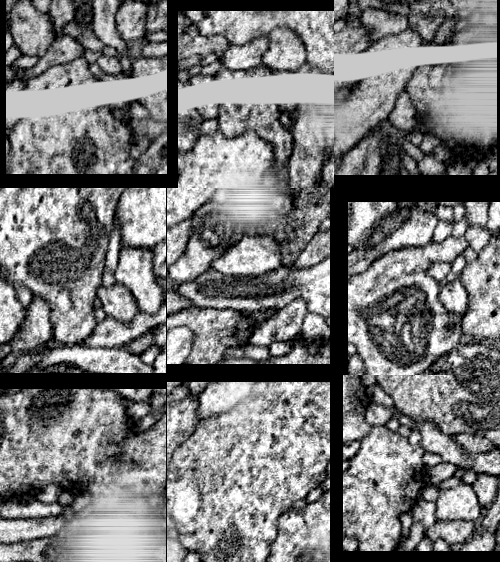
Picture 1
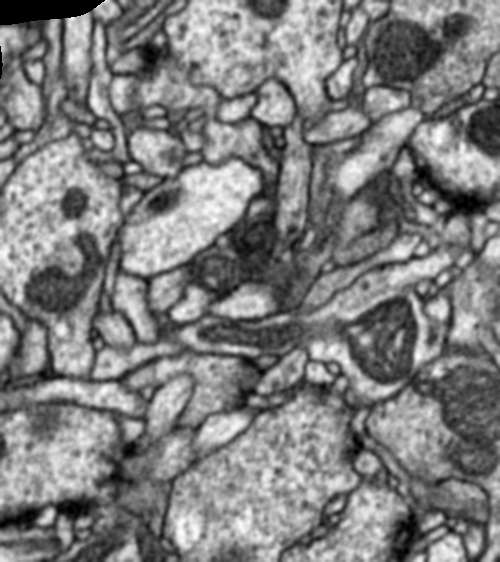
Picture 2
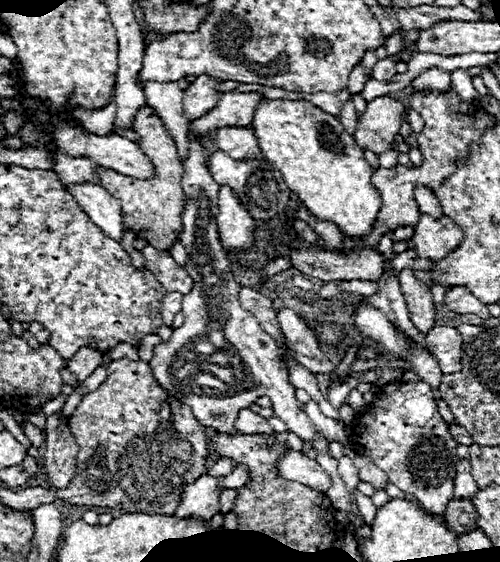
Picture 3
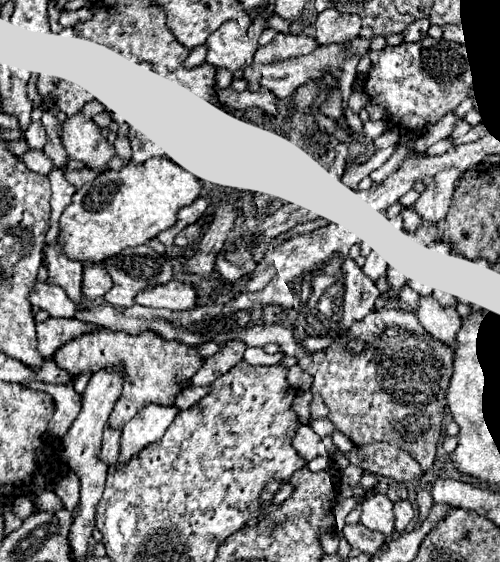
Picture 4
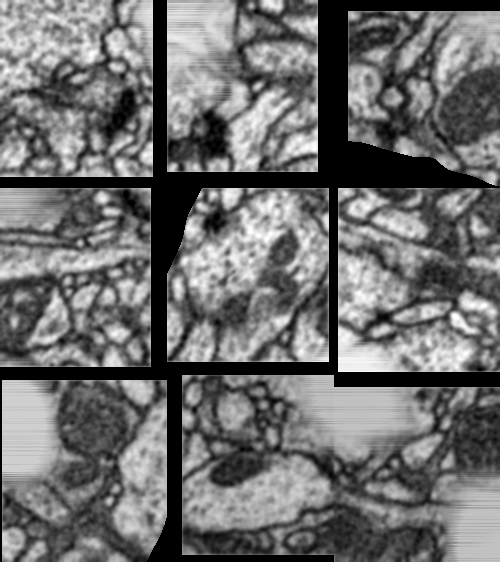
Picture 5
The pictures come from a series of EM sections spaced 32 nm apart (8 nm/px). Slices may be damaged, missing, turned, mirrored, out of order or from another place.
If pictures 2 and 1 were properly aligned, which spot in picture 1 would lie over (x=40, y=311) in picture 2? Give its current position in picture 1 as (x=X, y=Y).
(x=42, y=284)

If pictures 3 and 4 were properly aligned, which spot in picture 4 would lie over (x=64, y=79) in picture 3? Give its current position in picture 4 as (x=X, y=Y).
(x=22, y=439)

